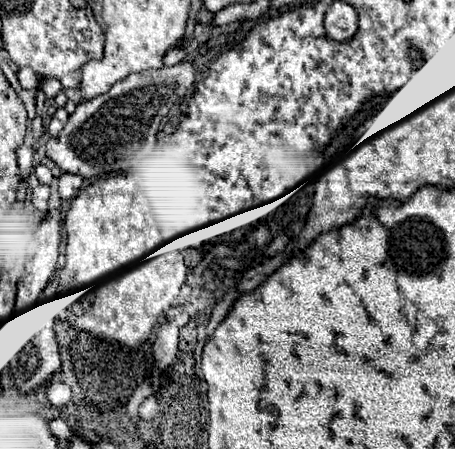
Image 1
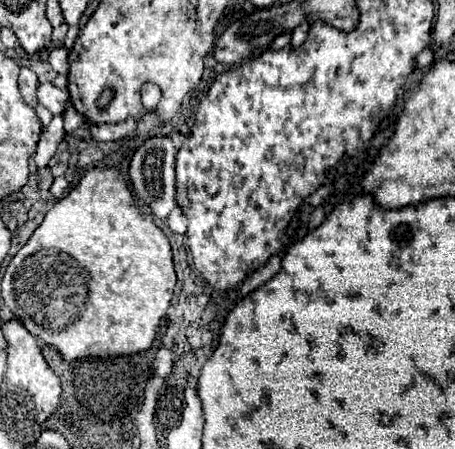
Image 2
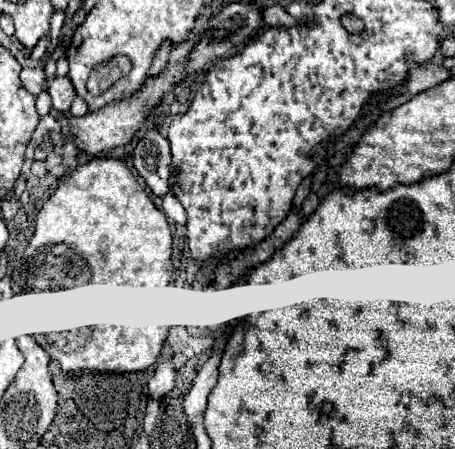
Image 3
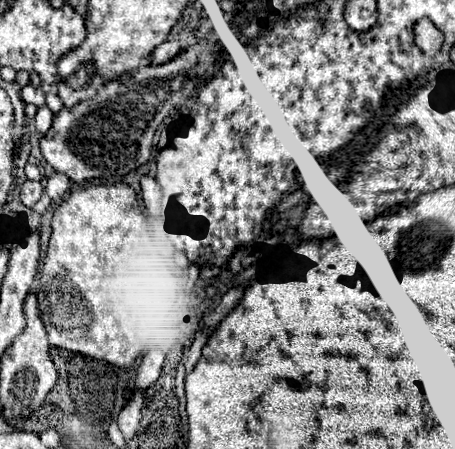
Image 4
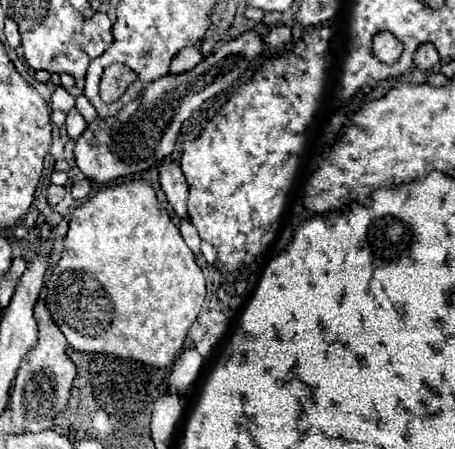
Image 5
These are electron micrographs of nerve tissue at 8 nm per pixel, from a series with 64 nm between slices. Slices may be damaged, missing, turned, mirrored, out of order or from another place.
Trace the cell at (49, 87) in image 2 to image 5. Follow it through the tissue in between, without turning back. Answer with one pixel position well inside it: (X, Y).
(77, 124)

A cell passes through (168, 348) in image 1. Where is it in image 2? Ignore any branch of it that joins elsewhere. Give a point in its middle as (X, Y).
(163, 365)

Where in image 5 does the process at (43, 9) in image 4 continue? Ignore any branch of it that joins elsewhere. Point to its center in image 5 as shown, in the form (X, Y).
(55, 37)

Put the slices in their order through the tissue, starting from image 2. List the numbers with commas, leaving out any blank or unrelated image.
2, 3, 5, 4, 1

